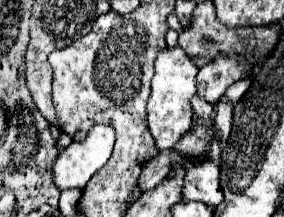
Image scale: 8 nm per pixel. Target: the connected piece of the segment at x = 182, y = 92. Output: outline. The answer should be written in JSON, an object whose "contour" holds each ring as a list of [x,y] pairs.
{"contour":[[[165,48],[155,60],[153,92],[147,102],[147,122],[159,150],[173,148],[181,136],[191,130],[191,96],[197,92],[197,72],[199,68],[187,58],[183,48]]]}

